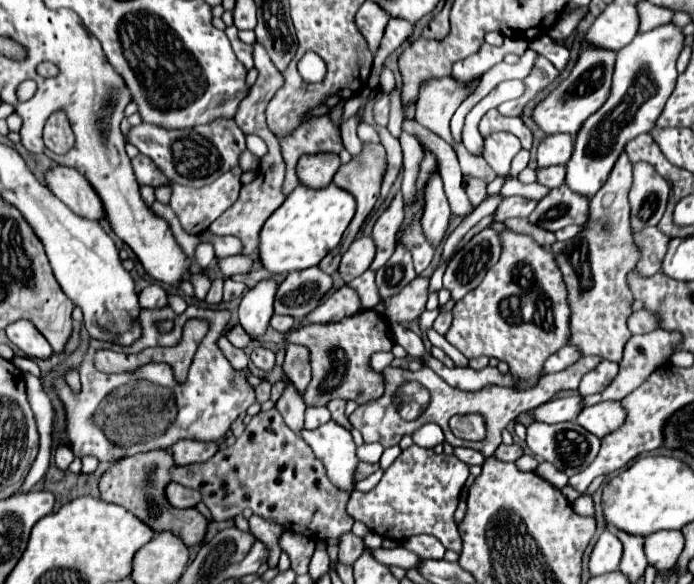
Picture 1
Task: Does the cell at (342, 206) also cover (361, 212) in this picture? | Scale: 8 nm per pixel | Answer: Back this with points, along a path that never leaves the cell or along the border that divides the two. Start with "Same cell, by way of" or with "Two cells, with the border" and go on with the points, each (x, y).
Two cells, with the border (318, 266), (318, 263), (340, 244), (343, 234), (355, 215), (354, 196), (351, 196), (345, 189), (340, 189), (333, 182)

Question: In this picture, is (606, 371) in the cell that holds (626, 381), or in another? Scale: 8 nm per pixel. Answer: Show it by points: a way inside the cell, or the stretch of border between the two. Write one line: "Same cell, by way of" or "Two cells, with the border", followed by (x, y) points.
Two cells, with the border (582, 396), (598, 394), (604, 391), (618, 376), (619, 362)

